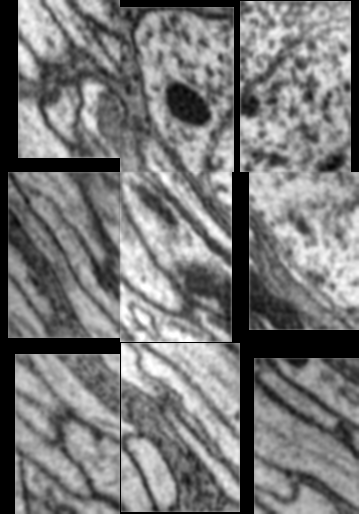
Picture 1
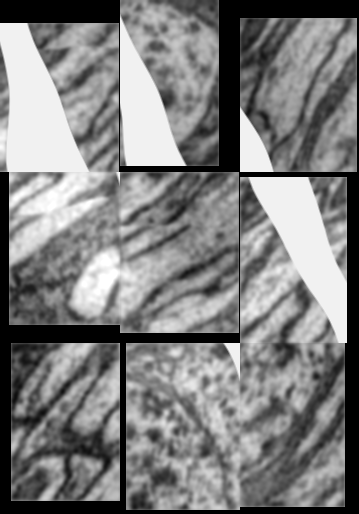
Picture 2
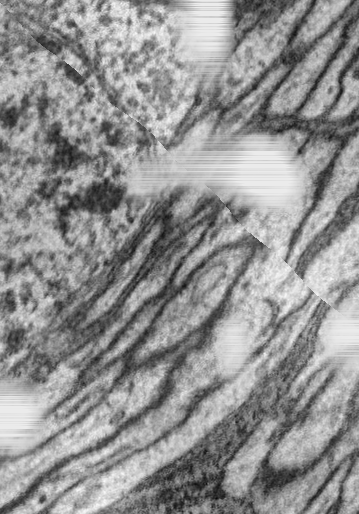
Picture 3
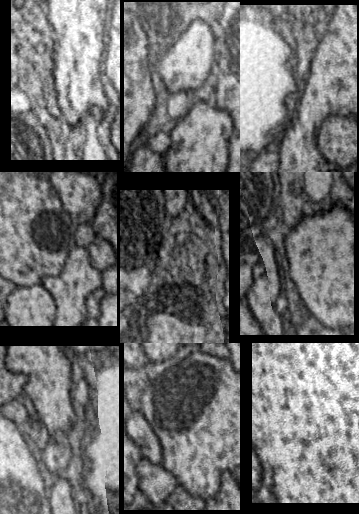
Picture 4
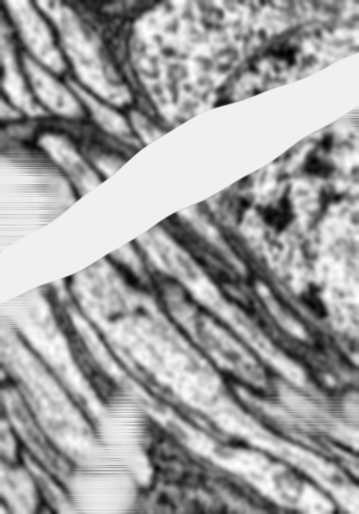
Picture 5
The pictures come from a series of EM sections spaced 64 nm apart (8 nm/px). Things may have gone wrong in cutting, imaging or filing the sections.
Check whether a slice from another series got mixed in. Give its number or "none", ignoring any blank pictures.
4

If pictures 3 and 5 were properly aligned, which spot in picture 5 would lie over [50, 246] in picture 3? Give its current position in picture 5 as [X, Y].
[325, 248]

